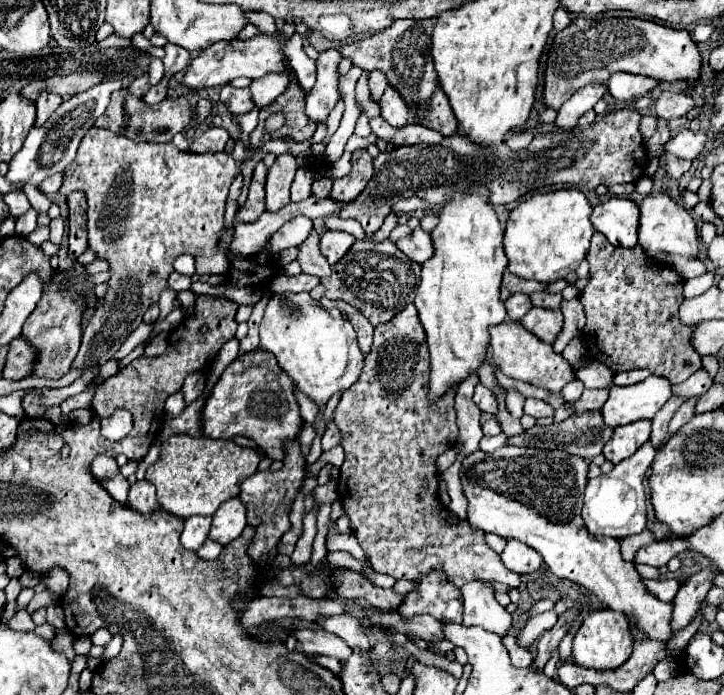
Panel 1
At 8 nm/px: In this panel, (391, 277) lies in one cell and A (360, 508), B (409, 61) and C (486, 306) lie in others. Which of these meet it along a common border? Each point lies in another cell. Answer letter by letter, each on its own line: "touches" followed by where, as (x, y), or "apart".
A: touches (394, 315)
B: apart
C: touches (419, 284)

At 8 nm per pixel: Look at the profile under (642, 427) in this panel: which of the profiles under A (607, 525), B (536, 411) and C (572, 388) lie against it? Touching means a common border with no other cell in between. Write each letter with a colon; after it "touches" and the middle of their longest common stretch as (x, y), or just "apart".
A: touches (633, 454)
B: apart
C: apart

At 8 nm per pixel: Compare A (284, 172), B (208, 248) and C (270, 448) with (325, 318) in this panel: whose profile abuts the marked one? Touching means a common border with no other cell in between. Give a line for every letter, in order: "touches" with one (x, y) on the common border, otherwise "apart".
A: apart
B: apart
C: touches (278, 365)

